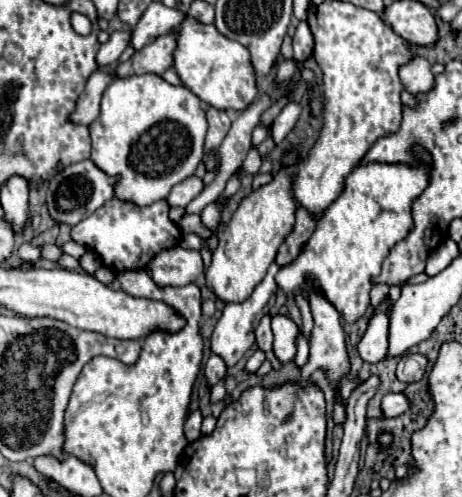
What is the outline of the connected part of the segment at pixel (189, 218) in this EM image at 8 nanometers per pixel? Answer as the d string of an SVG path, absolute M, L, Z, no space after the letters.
M184 215L178 223L178 227L182 229L182 233L198 233L202 237L208 237L210 233L202 227L200 223L200 215Z

